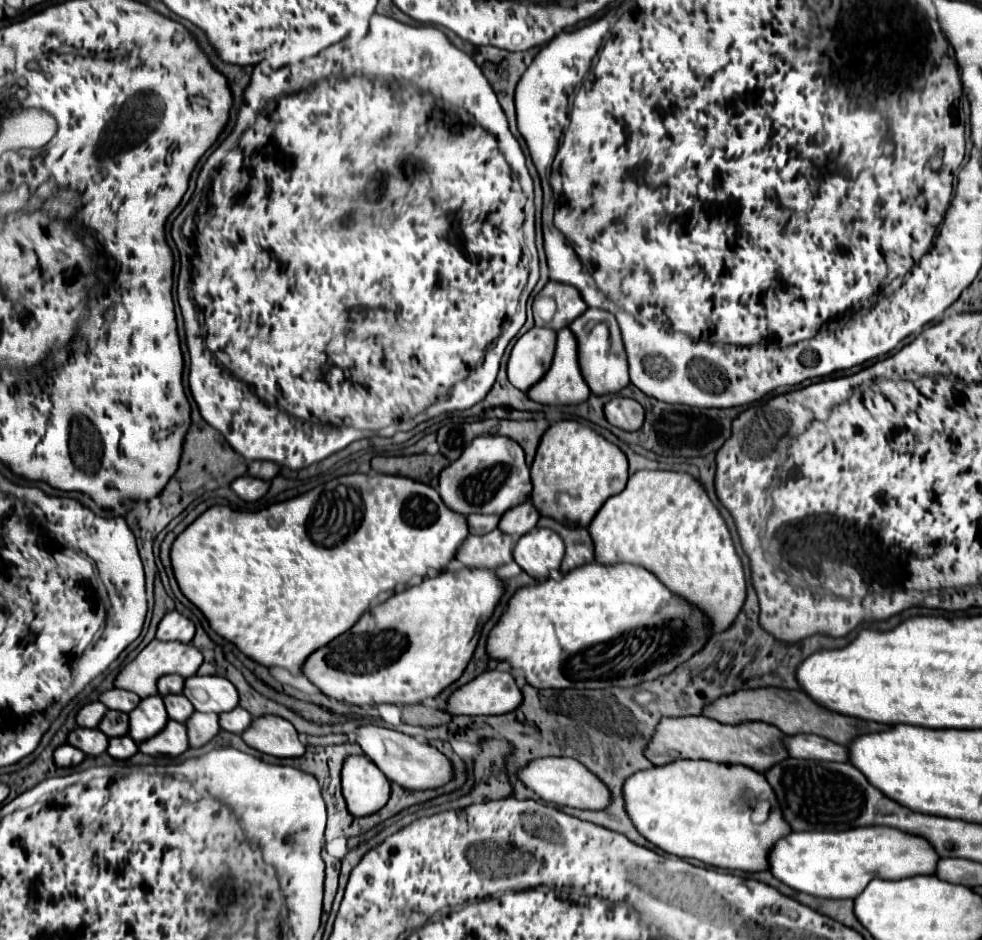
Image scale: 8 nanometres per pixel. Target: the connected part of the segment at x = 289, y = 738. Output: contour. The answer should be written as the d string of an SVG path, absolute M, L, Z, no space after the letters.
M279 716L255 718L241 738L251 748L277 758L297 758L305 752L305 746L299 742L299 734L293 724Z

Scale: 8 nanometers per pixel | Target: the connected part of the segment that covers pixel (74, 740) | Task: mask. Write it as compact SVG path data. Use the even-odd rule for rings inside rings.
M79 726L69 734L69 744L83 750L87 756L103 754L107 750L107 742L109 742L109 738L103 736L103 732L99 732L99 728L81 728Z

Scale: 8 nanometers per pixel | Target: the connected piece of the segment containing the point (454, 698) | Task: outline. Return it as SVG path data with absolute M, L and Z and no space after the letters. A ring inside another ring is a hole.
M489 670L455 690L447 700L445 710L451 714L489 716L513 712L521 702L523 692L511 672Z

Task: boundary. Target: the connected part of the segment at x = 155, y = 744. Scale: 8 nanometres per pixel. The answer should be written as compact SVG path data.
M169 720L167 726L153 736L151 740L145 740L141 744L141 752L149 756L165 754L165 756L179 756L189 748L189 738L187 738L187 728L185 724L179 724L175 720Z

